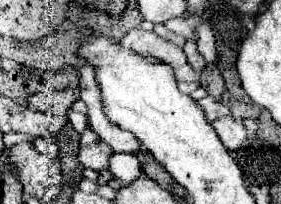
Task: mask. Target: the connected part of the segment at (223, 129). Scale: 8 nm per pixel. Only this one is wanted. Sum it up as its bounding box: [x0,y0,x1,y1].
[212,116,248,150]

